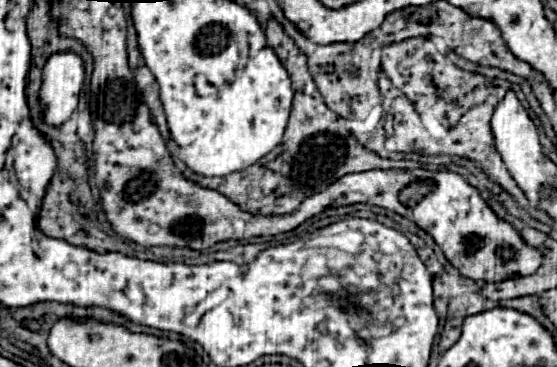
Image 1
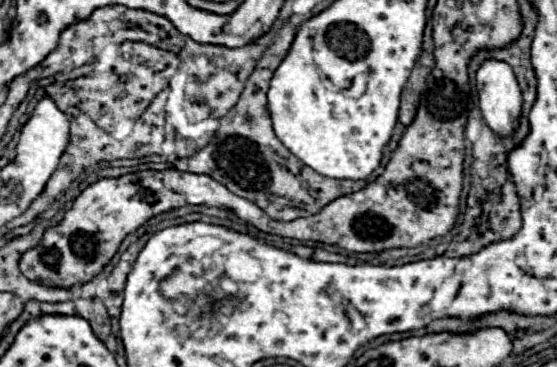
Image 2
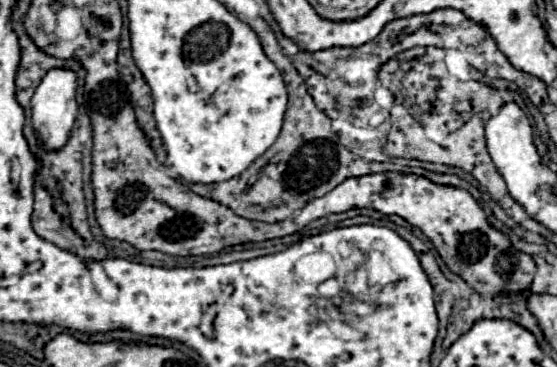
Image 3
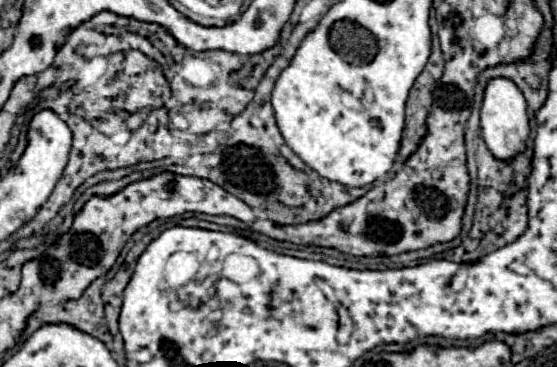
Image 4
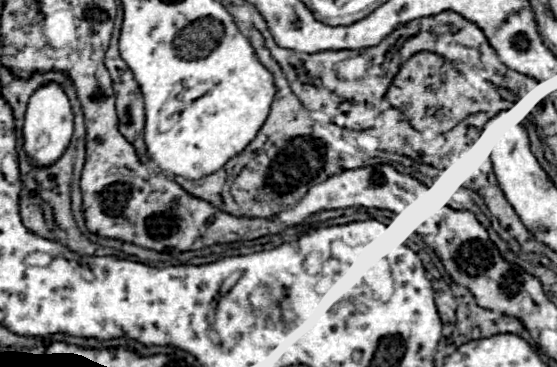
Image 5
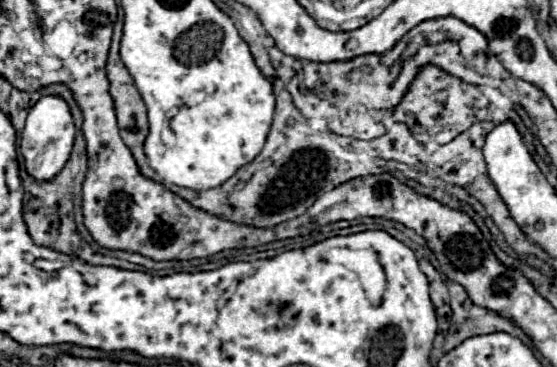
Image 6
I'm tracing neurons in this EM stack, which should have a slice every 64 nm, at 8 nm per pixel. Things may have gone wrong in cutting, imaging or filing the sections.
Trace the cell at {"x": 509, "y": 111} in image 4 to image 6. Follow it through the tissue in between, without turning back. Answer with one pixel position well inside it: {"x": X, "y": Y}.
{"x": 47, "y": 142}

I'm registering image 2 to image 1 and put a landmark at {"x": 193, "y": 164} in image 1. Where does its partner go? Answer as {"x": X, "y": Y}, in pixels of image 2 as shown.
{"x": 363, "y": 164}

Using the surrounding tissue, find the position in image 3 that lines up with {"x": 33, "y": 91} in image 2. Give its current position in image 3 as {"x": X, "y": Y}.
{"x": 523, "y": 91}

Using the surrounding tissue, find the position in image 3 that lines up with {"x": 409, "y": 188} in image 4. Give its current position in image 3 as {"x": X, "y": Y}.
{"x": 147, "y": 188}

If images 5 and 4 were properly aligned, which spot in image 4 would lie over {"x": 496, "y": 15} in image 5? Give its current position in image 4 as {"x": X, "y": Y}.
{"x": 58, "y": 18}

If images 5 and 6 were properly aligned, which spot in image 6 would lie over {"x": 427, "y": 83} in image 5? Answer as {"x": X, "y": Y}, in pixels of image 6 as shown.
{"x": 431, "y": 88}

